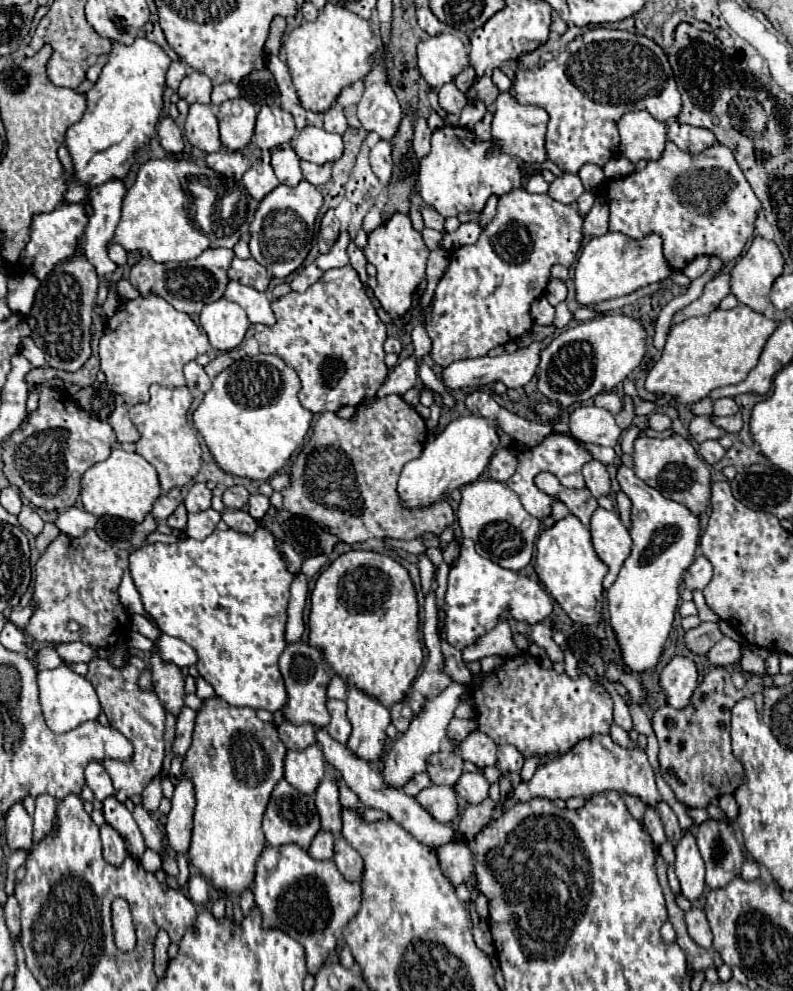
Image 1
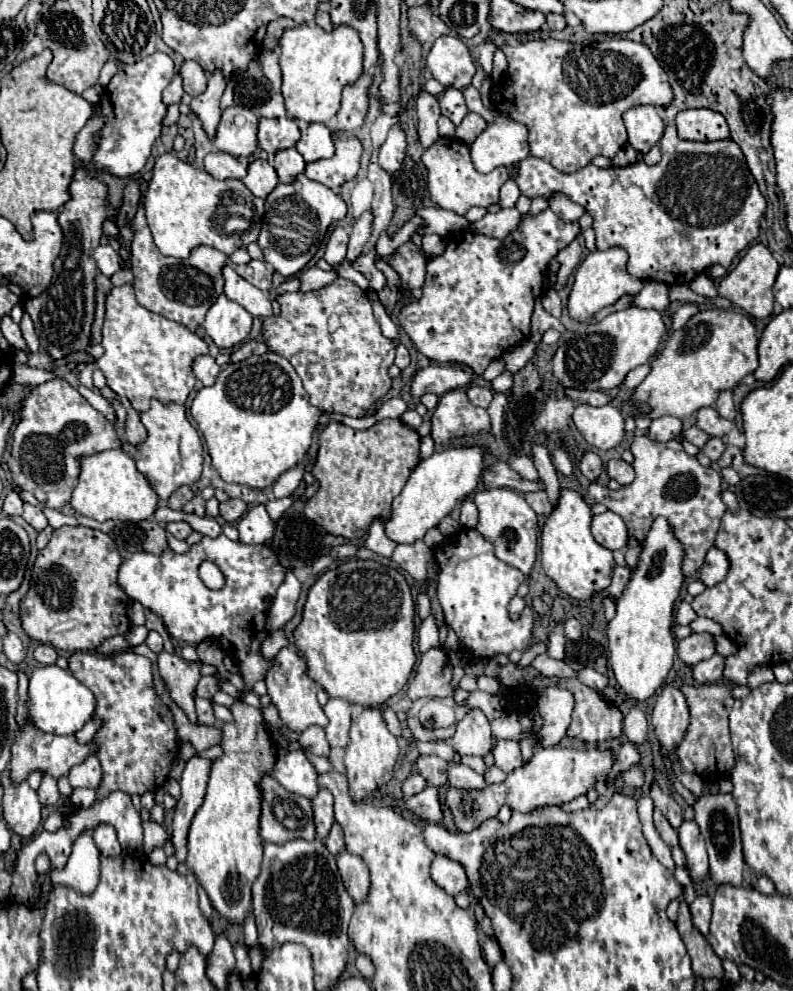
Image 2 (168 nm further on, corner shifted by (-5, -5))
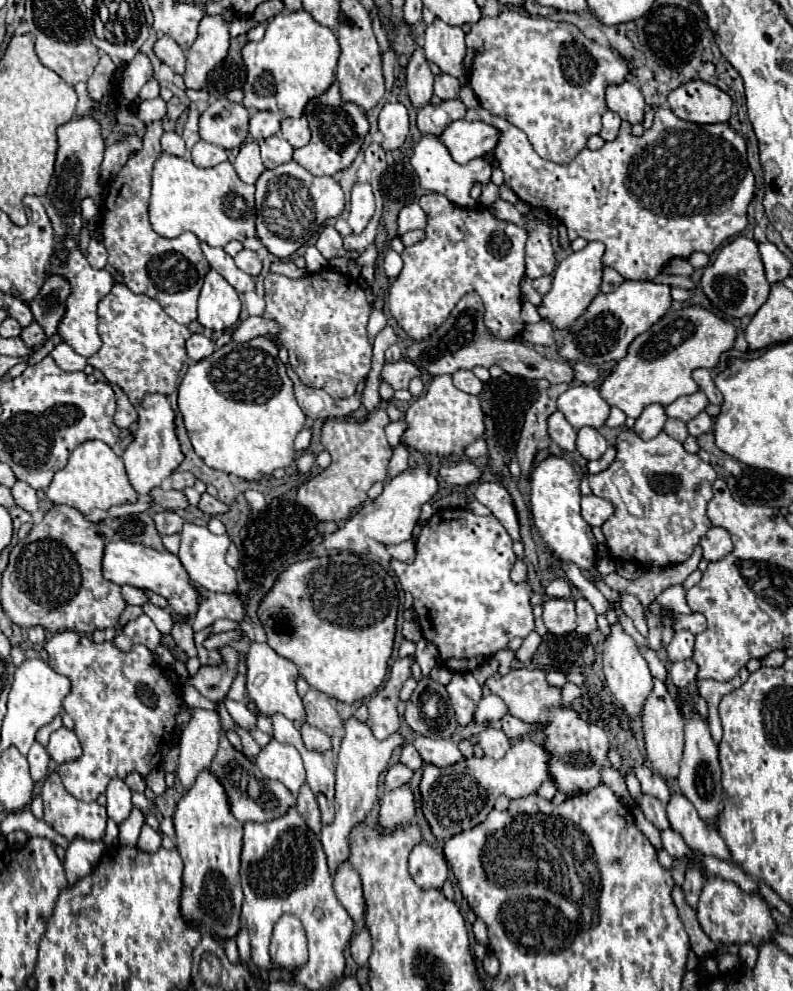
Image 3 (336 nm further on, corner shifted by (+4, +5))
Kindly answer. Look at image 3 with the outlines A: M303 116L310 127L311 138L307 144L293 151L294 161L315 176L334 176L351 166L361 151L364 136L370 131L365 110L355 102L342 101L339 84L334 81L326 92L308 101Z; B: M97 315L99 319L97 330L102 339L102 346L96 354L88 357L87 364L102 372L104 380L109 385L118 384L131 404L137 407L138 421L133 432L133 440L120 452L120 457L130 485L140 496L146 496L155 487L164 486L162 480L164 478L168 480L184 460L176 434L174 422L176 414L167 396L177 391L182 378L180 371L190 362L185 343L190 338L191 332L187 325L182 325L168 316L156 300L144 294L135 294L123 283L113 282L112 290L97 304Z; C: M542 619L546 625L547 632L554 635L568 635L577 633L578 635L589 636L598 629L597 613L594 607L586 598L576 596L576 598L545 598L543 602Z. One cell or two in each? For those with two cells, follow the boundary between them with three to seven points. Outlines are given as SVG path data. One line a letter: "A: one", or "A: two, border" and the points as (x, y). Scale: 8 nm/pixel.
A: one
B: two, border (167, 395), (148, 392), (136, 406)
C: two, border (575, 598), (576, 615), (575, 632)

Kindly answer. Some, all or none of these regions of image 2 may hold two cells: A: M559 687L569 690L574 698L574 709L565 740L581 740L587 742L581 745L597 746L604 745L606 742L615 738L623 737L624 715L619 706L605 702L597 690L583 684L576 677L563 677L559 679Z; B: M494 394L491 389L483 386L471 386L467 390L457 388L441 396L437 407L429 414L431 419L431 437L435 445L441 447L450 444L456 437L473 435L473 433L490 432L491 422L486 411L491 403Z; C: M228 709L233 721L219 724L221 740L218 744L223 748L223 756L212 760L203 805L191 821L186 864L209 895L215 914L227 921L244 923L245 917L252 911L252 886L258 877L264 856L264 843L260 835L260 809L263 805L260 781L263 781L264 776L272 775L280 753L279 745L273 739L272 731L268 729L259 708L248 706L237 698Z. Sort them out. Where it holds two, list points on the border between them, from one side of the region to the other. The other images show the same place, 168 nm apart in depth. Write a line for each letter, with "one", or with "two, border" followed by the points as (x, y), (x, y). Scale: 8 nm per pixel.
A: one
B: two, border (466, 390), (467, 398), (474, 405), (485, 409)
C: one

